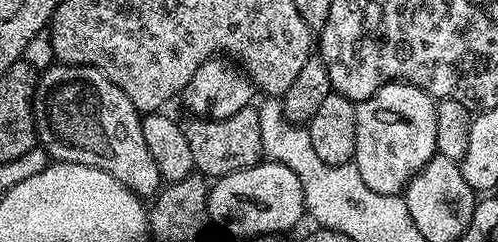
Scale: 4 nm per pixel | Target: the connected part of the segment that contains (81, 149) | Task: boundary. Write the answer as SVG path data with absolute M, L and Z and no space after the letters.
M56 62L46 68L36 78L35 95L31 98L31 112L35 118L35 138L38 146L47 152L57 163L80 163L93 169L107 171L121 185L140 197L151 197L160 190L161 180L157 173L157 164L145 146L145 137L141 134L143 120L141 112L95 67L74 67L68 63Z

